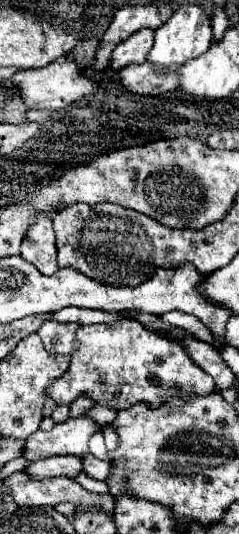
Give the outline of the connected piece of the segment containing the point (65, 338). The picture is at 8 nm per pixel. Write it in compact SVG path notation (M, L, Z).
M44 322L38 328L38 336L44 342L44 348L52 354L70 354L74 350L74 332L78 324L58 324L58 322Z

